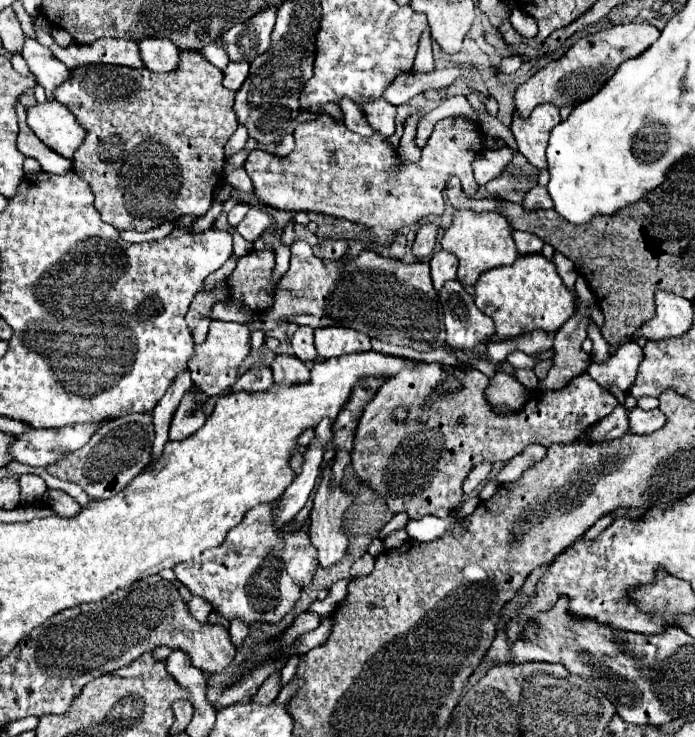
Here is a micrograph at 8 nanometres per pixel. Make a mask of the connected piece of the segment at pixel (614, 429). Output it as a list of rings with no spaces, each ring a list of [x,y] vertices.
[[[618,404],[612,414],[608,414],[604,420],[600,420],[592,428],[588,428],[578,440],[608,442],[608,440],[624,436],[626,430],[628,430],[628,414],[626,414],[626,408]]]

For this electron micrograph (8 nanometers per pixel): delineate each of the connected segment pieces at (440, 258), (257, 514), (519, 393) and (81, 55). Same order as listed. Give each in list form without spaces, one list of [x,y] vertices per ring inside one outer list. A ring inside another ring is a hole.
[[[444,250],[434,252],[430,258],[430,266],[432,266],[432,280],[434,280],[436,290],[440,290],[446,280],[456,278],[458,260],[456,256],[452,256],[452,252],[444,252]]]
[[[270,504],[256,506],[236,530],[228,532],[228,542],[212,550],[210,558],[194,558],[190,562],[174,566],[178,580],[190,588],[194,596],[206,598],[216,612],[228,620],[242,618],[246,624],[254,622],[278,622],[286,616],[300,590],[312,580],[318,560],[316,550],[310,544],[310,536],[304,530],[292,528],[282,536],[280,528],[272,524]]]
[[[496,372],[496,376],[490,378],[486,398],[494,406],[496,412],[508,414],[508,412],[520,410],[526,404],[528,392],[514,376],[504,374],[504,372]]]
[[[35,29],[38,40],[48,46],[68,68],[84,66],[84,64],[118,64],[130,68],[142,68],[138,44],[134,40],[118,40],[118,38],[100,38],[92,44],[72,44],[68,48],[60,48],[54,44],[52,36],[43,29]]]

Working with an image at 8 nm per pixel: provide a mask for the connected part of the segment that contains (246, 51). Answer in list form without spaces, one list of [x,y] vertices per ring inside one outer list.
[[[264,6],[258,16],[252,16],[244,24],[236,24],[224,32],[222,44],[228,50],[230,60],[248,60],[252,62],[256,56],[268,50],[270,32],[274,28],[276,8]]]

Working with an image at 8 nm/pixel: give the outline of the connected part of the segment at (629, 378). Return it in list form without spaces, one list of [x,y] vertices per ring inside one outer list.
[[[628,340],[612,354],[612,358],[608,362],[604,362],[604,364],[592,362],[592,366],[588,368],[588,374],[606,392],[610,392],[610,386],[618,386],[624,394],[628,394],[636,380],[640,362],[642,362],[642,348],[634,340]]]

